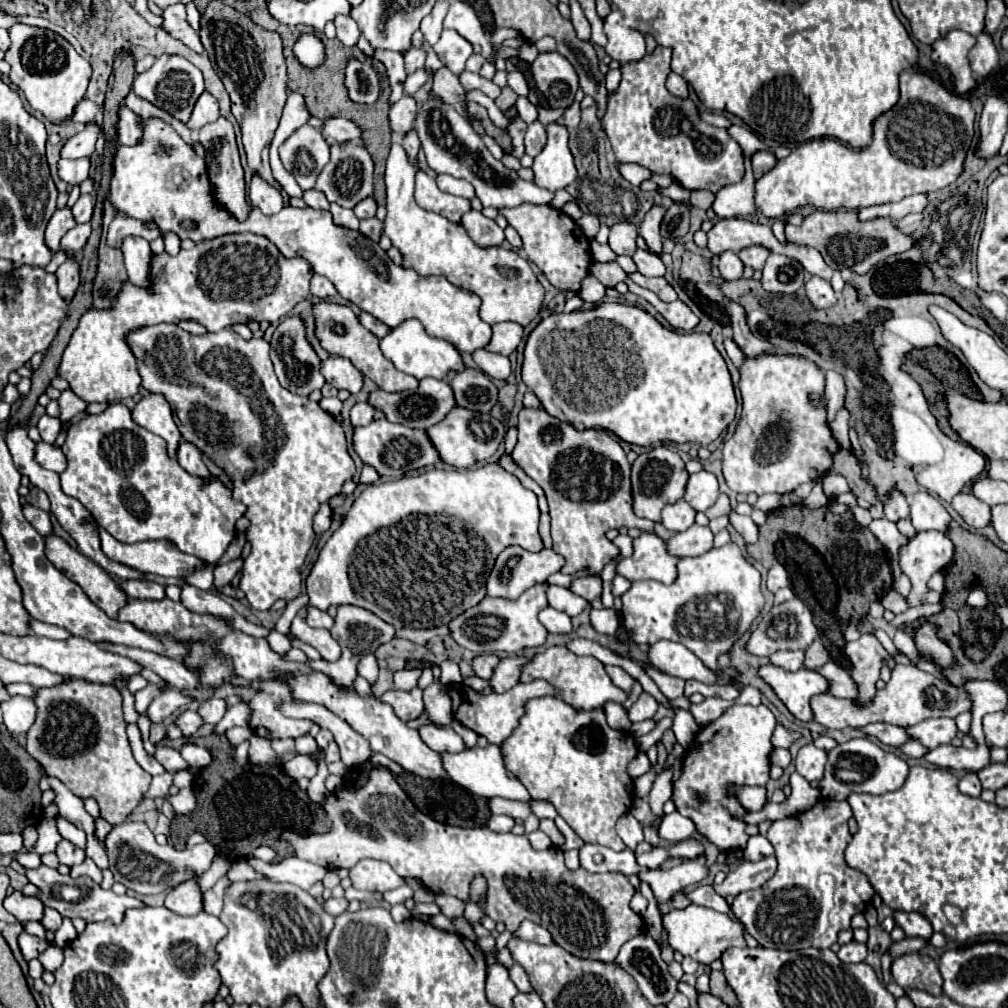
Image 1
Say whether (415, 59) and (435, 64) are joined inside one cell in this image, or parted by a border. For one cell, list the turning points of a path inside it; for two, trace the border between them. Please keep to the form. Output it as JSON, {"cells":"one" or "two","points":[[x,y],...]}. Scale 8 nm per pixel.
{"cells":"two","points":[[420,49],[426,54],[426,69]]}

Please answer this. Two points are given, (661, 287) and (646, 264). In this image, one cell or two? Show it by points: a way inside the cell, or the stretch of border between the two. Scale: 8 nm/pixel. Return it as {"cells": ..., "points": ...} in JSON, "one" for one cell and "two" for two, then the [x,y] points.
{"cells":"two","points":[[638,271],[641,274],[643,274],[643,276],[648,276],[649,278],[663,277]]}

